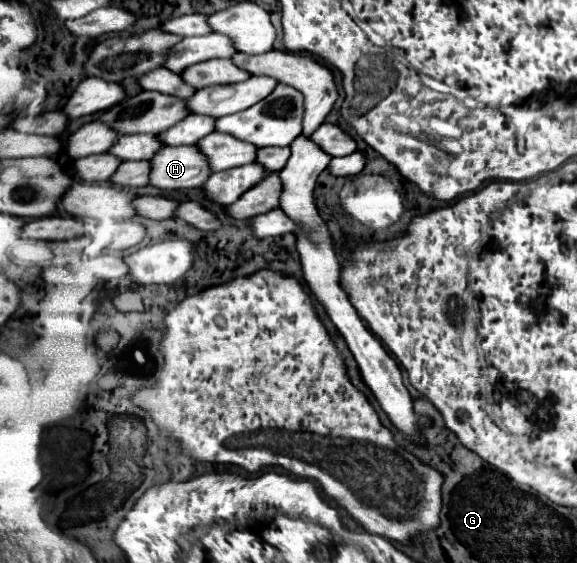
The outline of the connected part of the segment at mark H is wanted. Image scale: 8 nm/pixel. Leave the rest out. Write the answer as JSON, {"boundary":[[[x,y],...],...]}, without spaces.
{"boundary":[[[196,146],[160,148],[150,160],[150,182],[160,190],[188,190],[198,188],[208,178],[208,164]]]}

